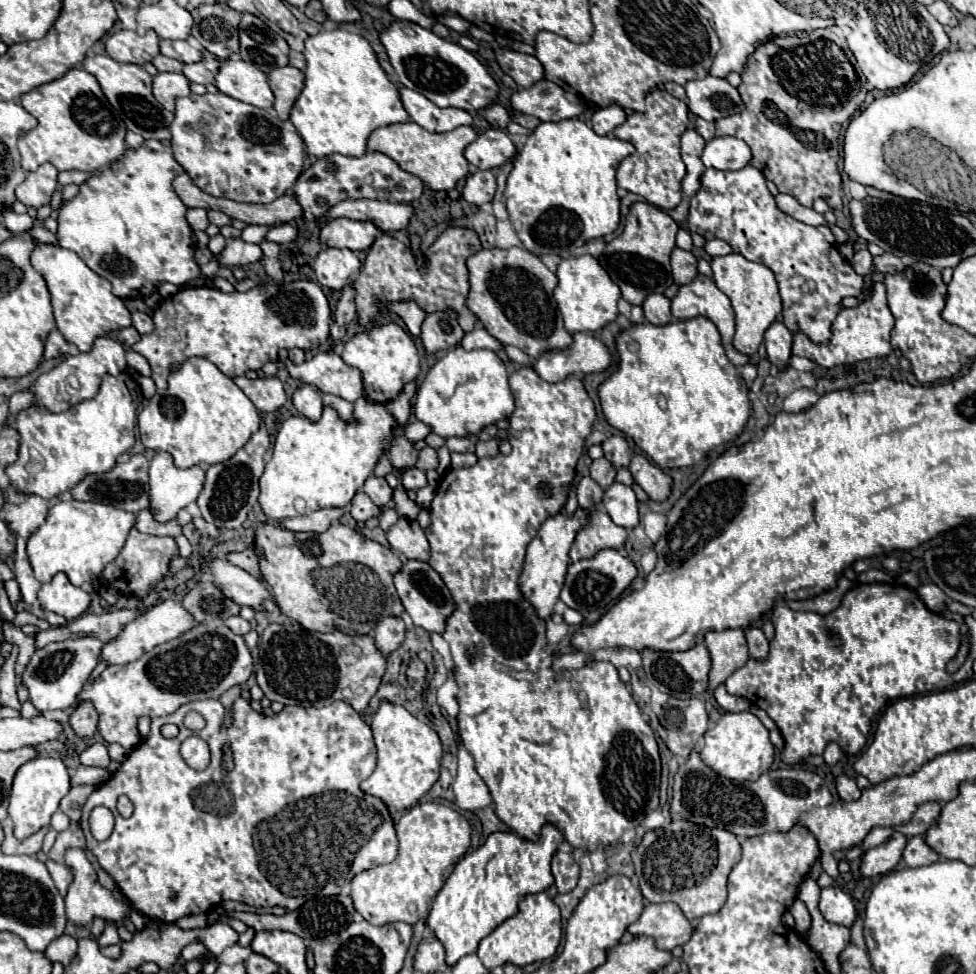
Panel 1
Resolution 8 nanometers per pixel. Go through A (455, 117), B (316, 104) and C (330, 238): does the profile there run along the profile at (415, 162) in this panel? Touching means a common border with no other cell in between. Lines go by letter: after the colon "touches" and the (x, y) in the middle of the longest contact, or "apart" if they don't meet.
A: touches (436, 131)
B: touches (380, 127)
C: apart

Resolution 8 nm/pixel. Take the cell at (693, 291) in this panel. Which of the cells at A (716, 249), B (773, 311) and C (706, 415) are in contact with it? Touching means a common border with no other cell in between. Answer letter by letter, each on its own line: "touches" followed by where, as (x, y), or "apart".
A: apart
B: touches (734, 319)
C: touches (717, 329)

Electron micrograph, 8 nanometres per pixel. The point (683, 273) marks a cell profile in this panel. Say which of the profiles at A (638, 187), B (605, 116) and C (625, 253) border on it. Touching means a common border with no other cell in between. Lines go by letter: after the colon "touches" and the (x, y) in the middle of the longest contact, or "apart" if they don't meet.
A: apart
B: apart
C: touches (671, 266)

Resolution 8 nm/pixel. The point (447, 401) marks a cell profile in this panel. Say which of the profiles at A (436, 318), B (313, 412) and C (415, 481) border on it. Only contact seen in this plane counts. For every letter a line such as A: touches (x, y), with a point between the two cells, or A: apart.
A: touches (448, 349)
B: apart
C: apart

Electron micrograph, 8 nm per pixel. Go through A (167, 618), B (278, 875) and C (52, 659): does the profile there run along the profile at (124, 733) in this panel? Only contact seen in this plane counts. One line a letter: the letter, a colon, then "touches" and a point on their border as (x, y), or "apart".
A: touches (153, 647)
B: touches (184, 703)
C: touches (79, 693)

